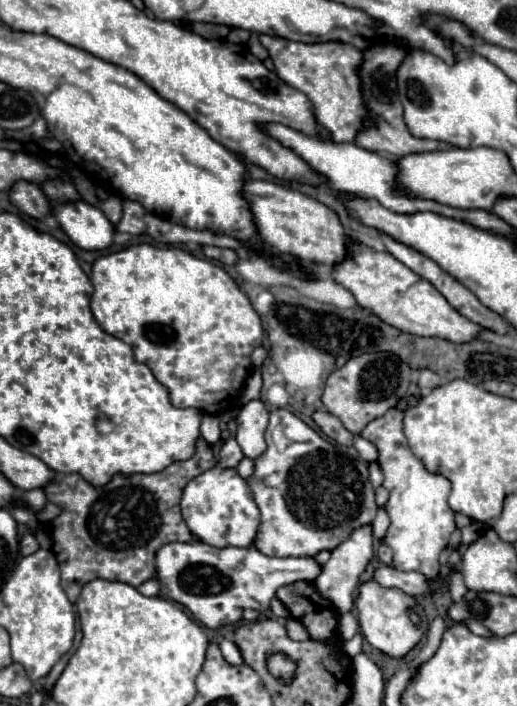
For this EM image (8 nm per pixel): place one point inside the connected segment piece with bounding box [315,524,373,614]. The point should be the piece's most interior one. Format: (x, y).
(338, 582)

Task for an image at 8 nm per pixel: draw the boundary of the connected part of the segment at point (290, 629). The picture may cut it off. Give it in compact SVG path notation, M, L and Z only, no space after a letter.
M287 618L285 628L287 628L287 636L289 636L291 640L307 640L307 638L309 638L307 630L303 628L303 624L301 624L299 620L295 620L295 618Z

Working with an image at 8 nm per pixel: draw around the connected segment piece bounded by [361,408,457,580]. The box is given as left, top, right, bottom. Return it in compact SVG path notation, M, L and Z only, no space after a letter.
M393 408L385 416L369 422L361 436L377 446L377 462L385 474L383 486L389 490L385 510L391 518L391 526L383 542L393 550L393 566L403 572L421 572L427 580L433 580L439 574L439 554L449 544L449 536L457 528L455 512L447 504L451 484L437 474L429 474L425 466L421 466L421 462L411 454L401 420L403 412Z

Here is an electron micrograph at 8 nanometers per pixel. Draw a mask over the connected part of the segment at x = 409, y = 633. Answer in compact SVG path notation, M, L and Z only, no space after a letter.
M377 582L361 584L359 596L355 600L355 608L357 608L357 620L365 640L373 648L381 650L391 658L403 658L405 654L409 654L429 630L427 616L421 604L413 596L407 596L401 590L383 588Z

